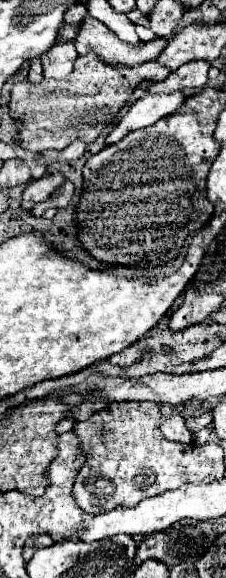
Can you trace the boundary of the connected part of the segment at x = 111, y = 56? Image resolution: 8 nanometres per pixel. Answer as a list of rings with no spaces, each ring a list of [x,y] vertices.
[[[86,16],[82,20],[82,26],[78,28],[78,34],[74,38],[74,46],[78,54],[98,52],[104,62],[122,64],[122,66],[138,66],[142,62],[156,60],[166,44],[168,42],[162,38],[144,42],[142,46],[126,44],[118,40],[116,34],[110,34],[110,30],[102,22],[94,20],[92,16]]]

